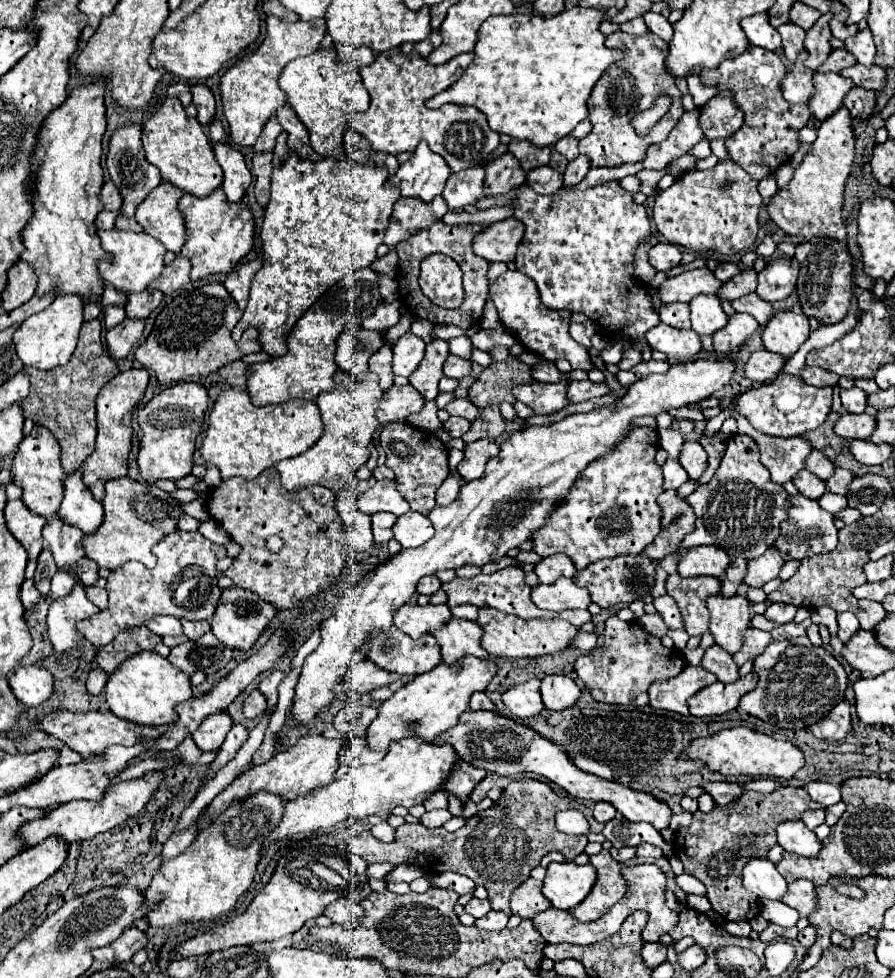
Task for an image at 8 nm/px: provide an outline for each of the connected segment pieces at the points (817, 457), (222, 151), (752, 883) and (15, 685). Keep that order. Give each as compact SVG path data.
M814 449L814 451L808 455L808 459L806 459L806 469L826 481L826 479L830 479L830 475L834 475L836 465L834 465L822 451Z
M214 143L214 155L218 165L224 171L222 189L230 203L240 203L248 185L252 183L252 175L244 163L244 157L238 149L230 147L228 143Z
M752 859L742 871L742 883L758 897L780 901L788 893L786 879L776 871L776 865L768 859Z
M18 667L14 677L10 677L10 687L18 701L26 707L40 707L44 701L52 697L54 691L54 677L44 667Z

